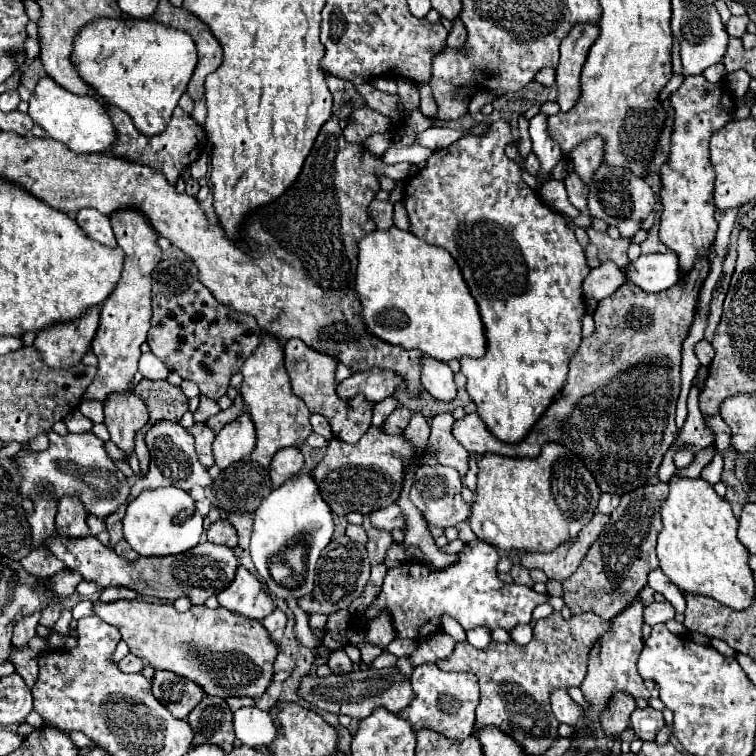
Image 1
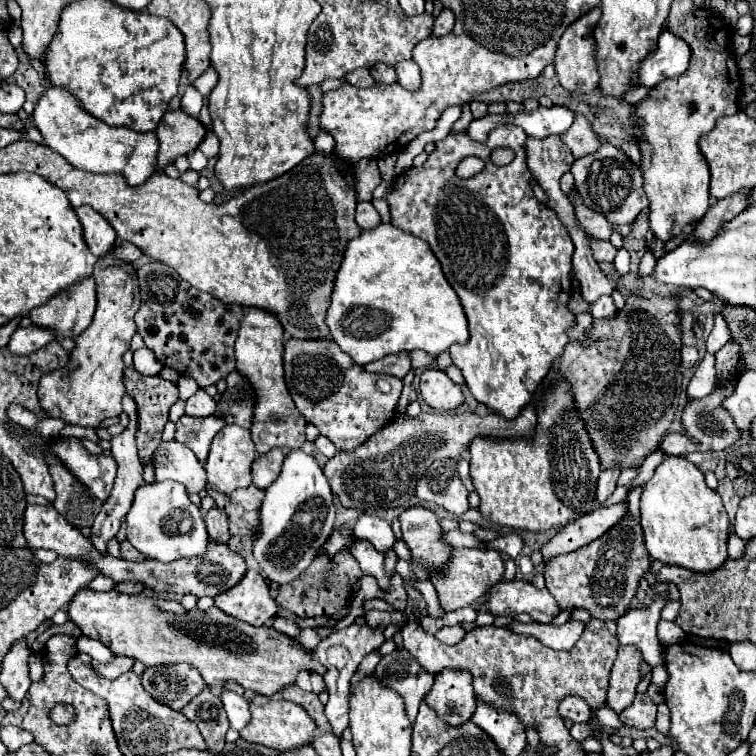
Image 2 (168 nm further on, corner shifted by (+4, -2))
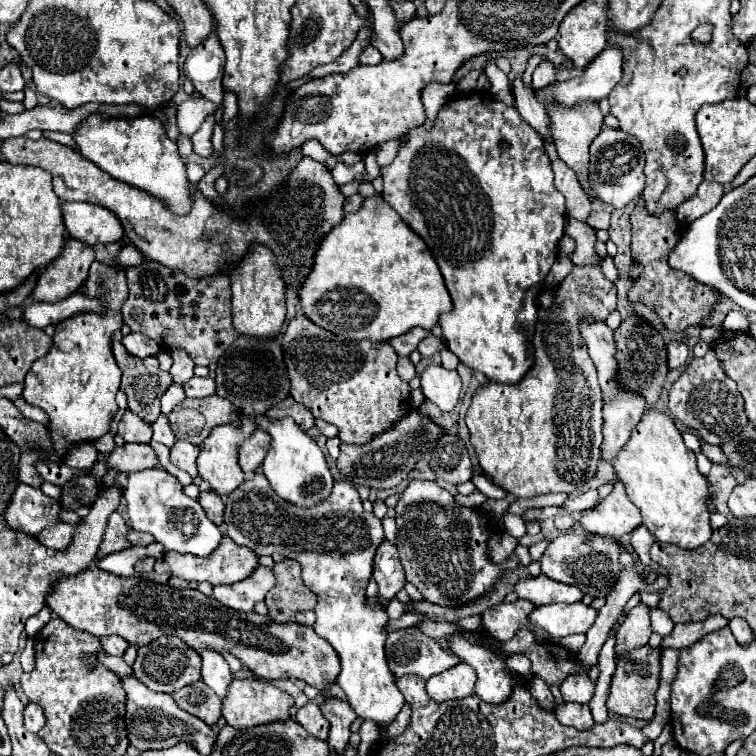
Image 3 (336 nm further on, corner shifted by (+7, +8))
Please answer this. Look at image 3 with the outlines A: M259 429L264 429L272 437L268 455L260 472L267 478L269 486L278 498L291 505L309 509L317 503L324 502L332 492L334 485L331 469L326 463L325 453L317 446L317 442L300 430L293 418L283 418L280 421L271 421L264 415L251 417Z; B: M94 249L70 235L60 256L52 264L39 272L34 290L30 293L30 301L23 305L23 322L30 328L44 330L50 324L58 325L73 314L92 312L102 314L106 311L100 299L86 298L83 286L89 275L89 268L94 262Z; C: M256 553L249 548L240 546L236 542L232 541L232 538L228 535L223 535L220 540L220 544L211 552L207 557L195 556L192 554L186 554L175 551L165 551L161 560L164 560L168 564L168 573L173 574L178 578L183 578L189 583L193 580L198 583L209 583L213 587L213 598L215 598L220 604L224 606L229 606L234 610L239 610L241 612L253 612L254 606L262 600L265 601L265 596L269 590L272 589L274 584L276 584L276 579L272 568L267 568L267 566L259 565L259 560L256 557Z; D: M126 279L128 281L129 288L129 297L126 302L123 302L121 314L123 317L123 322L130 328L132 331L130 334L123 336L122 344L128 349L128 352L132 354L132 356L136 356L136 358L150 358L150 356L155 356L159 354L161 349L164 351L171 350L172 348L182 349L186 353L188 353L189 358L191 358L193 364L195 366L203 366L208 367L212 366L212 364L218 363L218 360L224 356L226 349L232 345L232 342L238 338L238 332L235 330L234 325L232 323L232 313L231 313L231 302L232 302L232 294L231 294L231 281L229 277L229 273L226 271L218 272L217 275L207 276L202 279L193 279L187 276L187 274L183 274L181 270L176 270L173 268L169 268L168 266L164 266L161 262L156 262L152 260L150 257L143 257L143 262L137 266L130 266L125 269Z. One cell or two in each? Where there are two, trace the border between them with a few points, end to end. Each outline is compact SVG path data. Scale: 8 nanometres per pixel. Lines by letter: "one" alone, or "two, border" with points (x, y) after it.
A: one
B: two, border (81, 292), (53, 302), (30, 301)
C: two, border (258, 564), (239, 581), (212, 586)
D: two, border (132, 332), (138, 332), (150, 337), (161, 348)

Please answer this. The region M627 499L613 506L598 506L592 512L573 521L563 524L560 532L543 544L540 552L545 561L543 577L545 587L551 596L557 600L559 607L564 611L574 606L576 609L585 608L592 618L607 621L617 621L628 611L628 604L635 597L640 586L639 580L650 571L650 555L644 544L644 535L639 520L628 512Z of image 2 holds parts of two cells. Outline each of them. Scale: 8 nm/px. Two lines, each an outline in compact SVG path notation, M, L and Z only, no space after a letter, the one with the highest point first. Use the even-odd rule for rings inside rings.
M627 499L613 506L598 506L592 512L573 521L563 524L560 532L543 544L540 552L543 561L549 561L550 557L569 554L574 550L579 550L583 546L590 544L594 540L606 535L607 531L614 528L616 524L622 523L628 515Z
M628 513L622 523L616 524L601 538L590 542L590 544L579 548L579 550L569 552L569 554L550 557L549 561L546 561L543 570L545 587L551 593L551 596L557 600L563 611L572 606L576 609L585 608L591 613L592 618L617 621L628 611L628 604L631 600L636 598L635 592L640 586L639 580L646 575L647 571L650 571L649 559L650 555L644 544L641 523L639 520L635 520L632 514Z

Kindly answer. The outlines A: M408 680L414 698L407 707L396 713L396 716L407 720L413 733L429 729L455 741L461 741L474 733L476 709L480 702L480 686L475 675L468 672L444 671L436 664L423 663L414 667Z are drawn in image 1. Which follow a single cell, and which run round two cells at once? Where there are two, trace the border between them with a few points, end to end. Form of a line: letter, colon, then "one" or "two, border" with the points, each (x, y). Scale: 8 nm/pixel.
A: one

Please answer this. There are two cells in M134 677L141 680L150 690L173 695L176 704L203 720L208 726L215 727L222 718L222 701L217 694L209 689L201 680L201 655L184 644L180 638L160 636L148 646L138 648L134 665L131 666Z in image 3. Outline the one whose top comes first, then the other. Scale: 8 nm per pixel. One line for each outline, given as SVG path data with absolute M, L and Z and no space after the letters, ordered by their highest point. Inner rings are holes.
M160 636L148 646L138 648L134 665L134 677L141 680L150 690L174 695L174 692L201 679L201 655L184 644L180 638Z
M201 679L174 692L173 699L182 710L200 718L208 726L215 727L222 718L223 699L217 697Z

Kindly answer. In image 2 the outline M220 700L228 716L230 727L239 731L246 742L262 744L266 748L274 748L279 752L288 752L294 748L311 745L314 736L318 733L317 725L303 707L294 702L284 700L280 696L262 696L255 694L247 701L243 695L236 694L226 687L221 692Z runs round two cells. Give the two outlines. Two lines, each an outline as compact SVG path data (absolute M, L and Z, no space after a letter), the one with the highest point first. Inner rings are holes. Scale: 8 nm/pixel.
M224 687L220 700L228 716L230 727L238 731L245 728L251 718L251 712L248 701L243 698L243 695L236 694L233 690Z
M255 694L248 701L251 718L247 726L239 731L246 742L262 744L266 748L274 748L279 752L288 752L294 748L300 748L304 745L311 745L314 736L318 733L317 725L311 716L303 707L294 702L284 700L280 696L262 696Z

